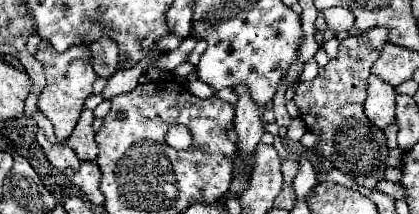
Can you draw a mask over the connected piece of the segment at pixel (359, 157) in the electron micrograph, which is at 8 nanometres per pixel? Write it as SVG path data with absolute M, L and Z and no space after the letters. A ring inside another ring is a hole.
M372 28L364 34L348 36L340 42L338 58L322 66L314 80L300 82L294 88L294 104L298 106L306 128L322 134L322 142L316 148L330 158L334 168L354 176L358 186L368 190L374 190L376 184L384 180L388 146L384 132L366 118L362 102L366 100L366 80L370 76L370 68L378 60L386 40L386 28Z

